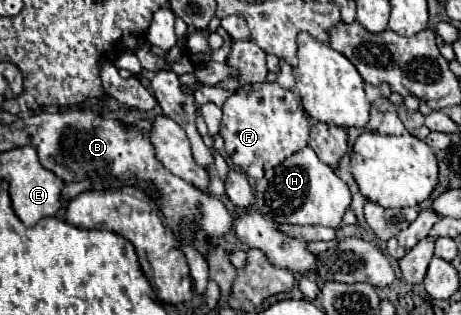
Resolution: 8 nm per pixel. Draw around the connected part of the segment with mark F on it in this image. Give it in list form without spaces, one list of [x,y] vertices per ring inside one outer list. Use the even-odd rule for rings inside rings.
[[[251,83],[239,87],[223,105],[223,127],[219,135],[225,141],[225,153],[245,175],[261,179],[271,167],[307,147],[311,123],[301,107],[301,97],[277,83]]]

